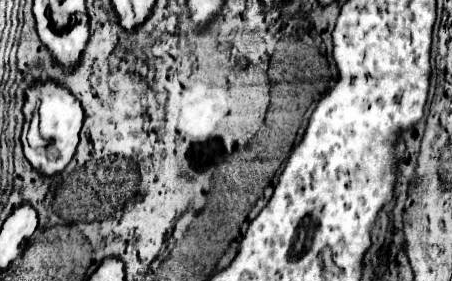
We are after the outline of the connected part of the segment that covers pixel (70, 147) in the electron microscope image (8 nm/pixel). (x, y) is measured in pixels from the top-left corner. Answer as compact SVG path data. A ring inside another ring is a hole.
M37 81L33 85L27 87L25 91L25 103L31 101L39 101L39 115L41 115L41 133L43 137L49 139L49 145L43 149L31 149L29 143L23 143L23 153L27 157L27 161L41 171L43 175L57 175L61 173L69 161L75 155L75 147L79 143L79 131L81 131L81 123L83 123L83 109L81 103L71 95L71 91L67 91L67 87L55 83L55 81Z

